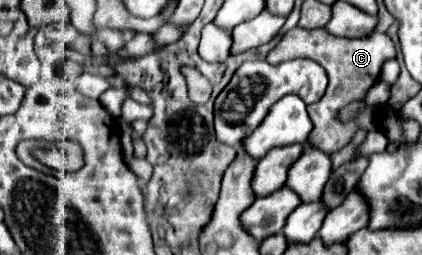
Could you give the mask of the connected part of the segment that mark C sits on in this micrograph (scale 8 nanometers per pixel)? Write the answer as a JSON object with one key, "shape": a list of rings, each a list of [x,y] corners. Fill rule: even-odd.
{"shape":[[[294,28],[288,34],[284,34],[284,38],[278,42],[278,46],[268,54],[268,62],[270,64],[280,64],[286,60],[294,60],[294,58],[310,58],[314,62],[318,62],[326,72],[328,72],[328,92],[324,94],[324,98],[312,106],[308,106],[308,114],[310,120],[314,124],[308,142],[314,148],[320,148],[322,152],[334,154],[338,150],[342,150],[352,136],[356,134],[356,130],[374,130],[378,124],[378,114],[372,108],[360,108],[360,112],[348,120],[348,122],[340,122],[338,120],[338,112],[352,104],[352,102],[364,102],[366,92],[374,86],[374,82],[380,76],[382,64],[390,58],[396,58],[396,48],[394,42],[380,32],[374,32],[368,38],[340,38],[334,36],[326,30],[304,30],[304,28]]]}

